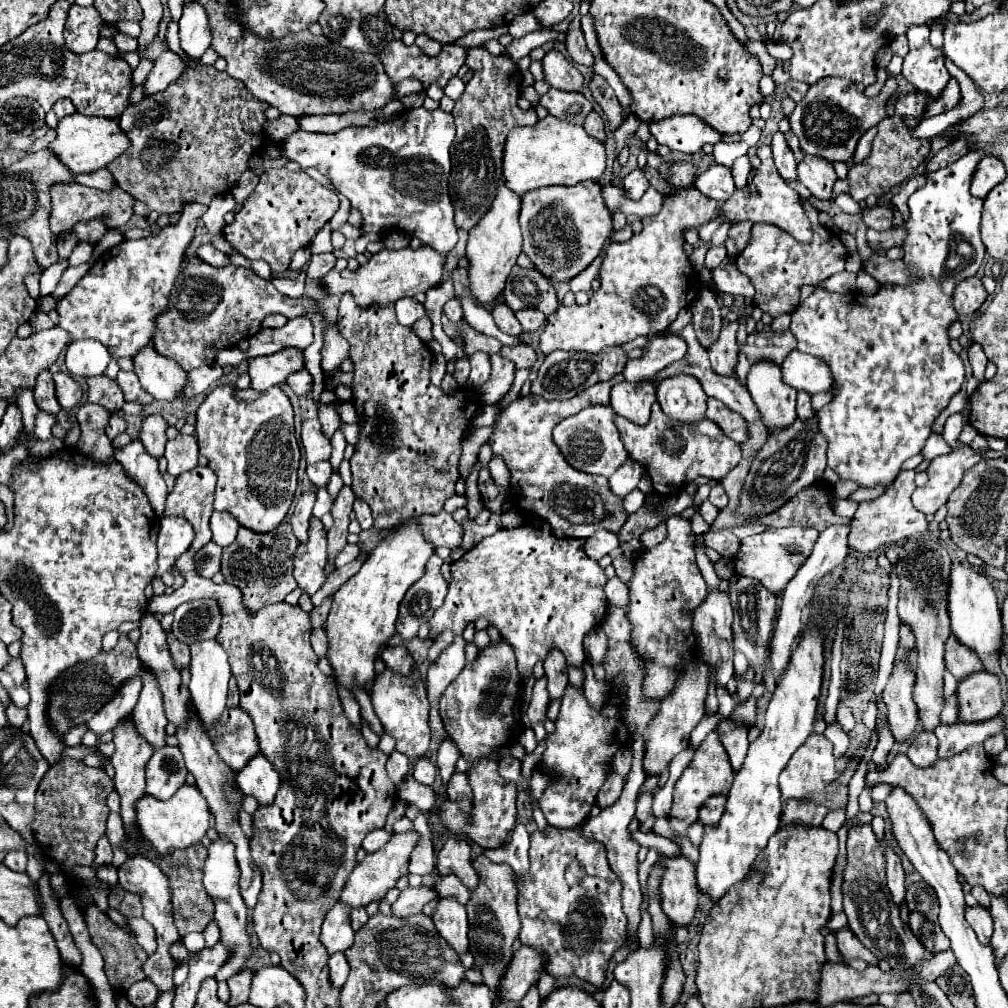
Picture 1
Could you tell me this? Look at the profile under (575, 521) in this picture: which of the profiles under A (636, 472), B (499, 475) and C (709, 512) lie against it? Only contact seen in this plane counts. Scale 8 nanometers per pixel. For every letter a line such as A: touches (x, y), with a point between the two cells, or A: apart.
A: touches (612, 491)
B: touches (507, 467)
C: apart

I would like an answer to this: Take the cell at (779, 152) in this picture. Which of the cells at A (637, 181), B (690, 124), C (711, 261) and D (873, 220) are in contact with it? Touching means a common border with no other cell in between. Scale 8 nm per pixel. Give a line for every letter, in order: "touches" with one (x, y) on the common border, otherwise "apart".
A: apart
B: apart
C: apart
D: apart

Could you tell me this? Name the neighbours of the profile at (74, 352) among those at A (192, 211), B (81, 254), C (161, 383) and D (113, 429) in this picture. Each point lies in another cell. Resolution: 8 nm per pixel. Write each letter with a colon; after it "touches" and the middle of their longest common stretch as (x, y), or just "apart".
A: touches (94, 339)
B: apart
C: apart
D: apart

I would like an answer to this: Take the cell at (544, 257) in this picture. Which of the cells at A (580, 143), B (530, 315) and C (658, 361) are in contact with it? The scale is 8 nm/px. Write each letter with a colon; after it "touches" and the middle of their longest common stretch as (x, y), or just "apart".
A: touches (559, 184)
B: apart
C: apart

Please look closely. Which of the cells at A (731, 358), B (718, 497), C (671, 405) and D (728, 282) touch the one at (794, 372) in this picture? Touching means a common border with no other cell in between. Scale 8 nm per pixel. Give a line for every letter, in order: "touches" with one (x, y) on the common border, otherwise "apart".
A: apart
B: apart
C: apart
D: apart

